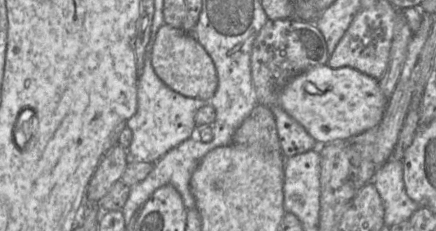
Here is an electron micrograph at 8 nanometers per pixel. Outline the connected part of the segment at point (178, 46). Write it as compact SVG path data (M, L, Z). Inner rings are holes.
M163 24L156 34L151 62L160 80L186 97L210 101L217 90L218 77L214 63L190 32Z

